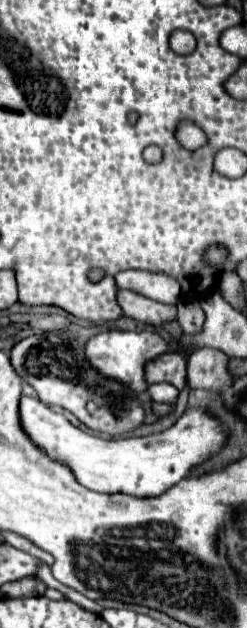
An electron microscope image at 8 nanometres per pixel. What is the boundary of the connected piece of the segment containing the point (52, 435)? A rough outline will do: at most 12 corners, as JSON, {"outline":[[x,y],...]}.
{"outline":[[22,396],[26,434],[102,494],[156,498],[218,454],[204,408],[144,438],[98,438]]}

